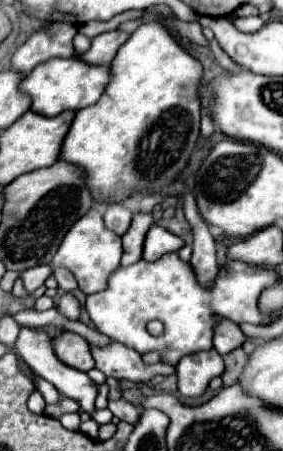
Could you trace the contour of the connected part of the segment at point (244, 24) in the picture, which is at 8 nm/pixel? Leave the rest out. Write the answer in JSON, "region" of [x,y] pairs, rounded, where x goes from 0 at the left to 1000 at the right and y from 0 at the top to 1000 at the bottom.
{"region":[[[834,38],[827,55],[834,55],[848,69],[890,73],[890,69],[912,69],[912,64],[933,55],[933,42],[926,42],[926,38]]]}

